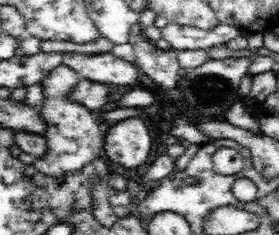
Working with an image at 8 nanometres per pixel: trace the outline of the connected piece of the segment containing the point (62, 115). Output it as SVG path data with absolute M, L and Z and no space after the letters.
M59 65L55 69L51 69L39 83L41 93L43 93L43 105L39 107L39 111L43 113L43 119L49 123L49 133L47 133L47 145L49 145L49 155L45 155L43 159L37 159L33 163L33 169L53 181L63 181L63 179L71 179L77 173L81 173L87 165L91 165L95 159L103 159L105 151L105 135L97 123L97 115L91 113L85 105L79 105L71 93L73 89L85 81L85 77L81 77L77 71L73 71L67 65Z

